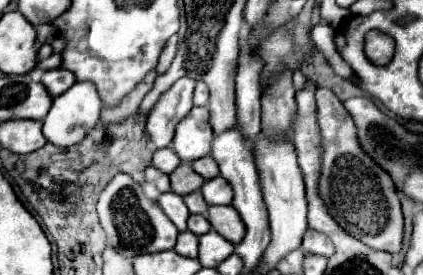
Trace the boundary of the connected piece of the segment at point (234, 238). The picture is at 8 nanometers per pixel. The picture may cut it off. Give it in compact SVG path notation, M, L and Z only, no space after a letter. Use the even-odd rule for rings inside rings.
M210 206L208 222L220 236L224 236L232 244L238 244L244 238L244 222L232 206Z

